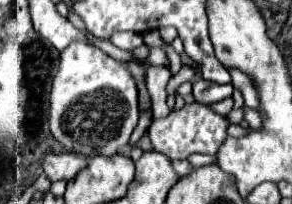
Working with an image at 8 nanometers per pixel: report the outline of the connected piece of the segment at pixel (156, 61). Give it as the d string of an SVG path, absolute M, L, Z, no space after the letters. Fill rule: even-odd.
M159 47L149 49L147 63L149 63L149 65L161 65L161 67L165 67L165 69L169 69L169 67L171 67L171 63L169 63L169 59L167 59L165 51L163 51L163 49L159 49Z

